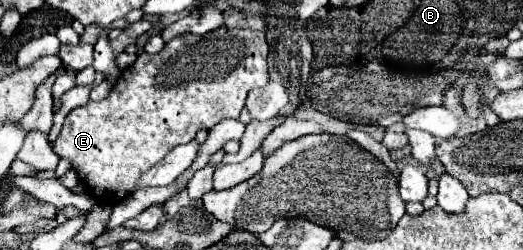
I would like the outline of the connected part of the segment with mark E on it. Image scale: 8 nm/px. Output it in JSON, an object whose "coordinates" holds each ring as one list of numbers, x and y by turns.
{"coordinates":[[215,29,207,35,181,35,171,39,161,53,141,53,133,67,113,85,107,99,71,111,53,145,59,159,69,159,71,167,89,187,99,203,115,203,137,189,137,179,147,167,153,167,177,145,189,143,199,129,211,129,221,119,239,119,245,97,251,89,263,87,269,81,267,73,267,41,263,31,251,29]]}

